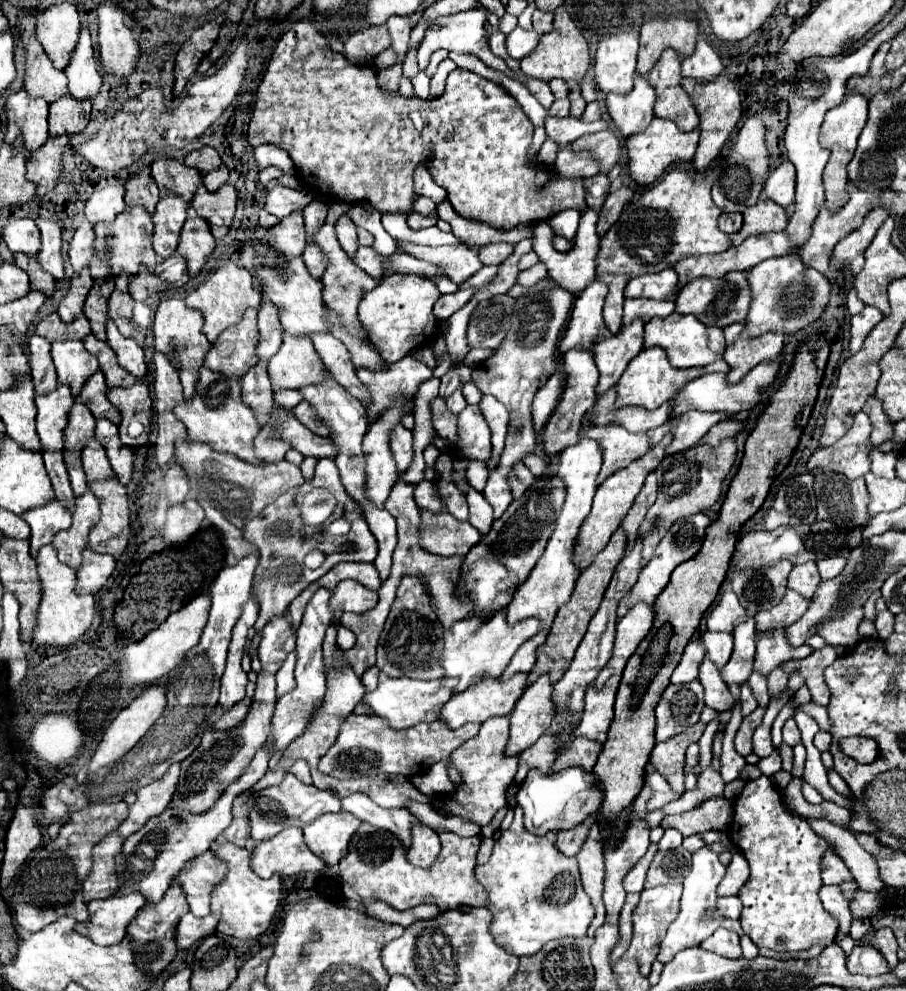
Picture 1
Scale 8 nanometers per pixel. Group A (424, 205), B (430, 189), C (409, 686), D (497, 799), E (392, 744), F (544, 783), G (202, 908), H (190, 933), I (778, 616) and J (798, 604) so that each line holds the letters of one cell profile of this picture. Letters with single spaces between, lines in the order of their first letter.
A
B
C
D
E
F
G
H
I J

